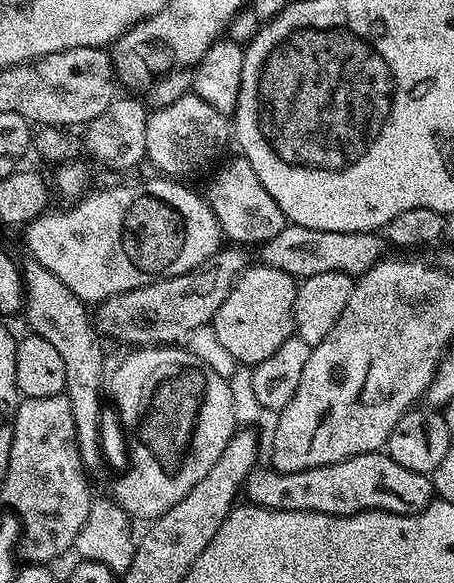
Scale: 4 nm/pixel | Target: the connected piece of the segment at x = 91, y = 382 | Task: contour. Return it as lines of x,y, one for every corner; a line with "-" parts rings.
27,260
27,263
25,261
22,263
21,273
25,291
25,315
27,314
27,322
31,325
28,327
45,340
49,340
49,344
57,348
61,360
65,360
65,384
67,385
65,393
73,408
73,424
77,424
77,448
81,452
84,467
94,472
103,462
103,454
99,451
99,389
102,386
104,389
105,386
102,346
104,343
93,325
93,318
88,307
73,292
69,292
65,284
61,284
61,280
57,280
57,276
49,272
49,268
45,268
37,261

